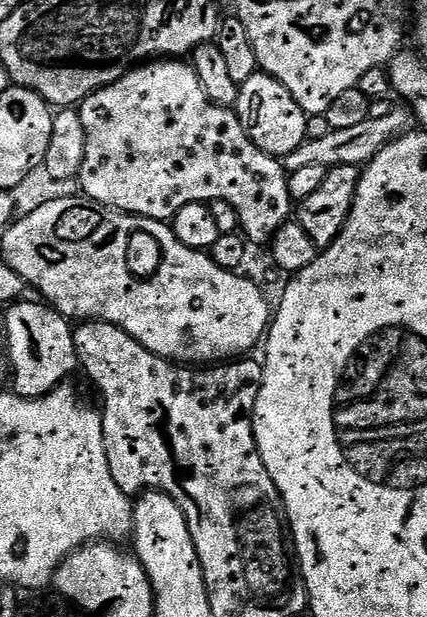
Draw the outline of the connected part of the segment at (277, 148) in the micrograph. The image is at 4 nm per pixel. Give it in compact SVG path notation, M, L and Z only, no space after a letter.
M259 73L241 83L236 110L240 125L244 125L244 133L248 133L250 140L264 153L285 157L300 149L300 145L307 140L308 116L304 109L300 109L300 105L296 105L292 93L288 93L288 89L284 89L284 85L280 85L280 81L276 81L270 75Z

